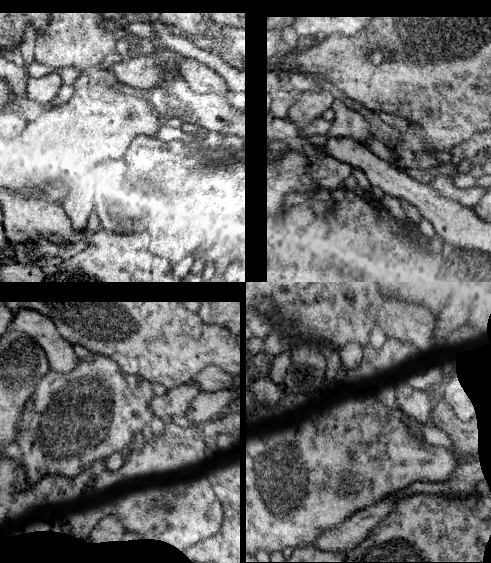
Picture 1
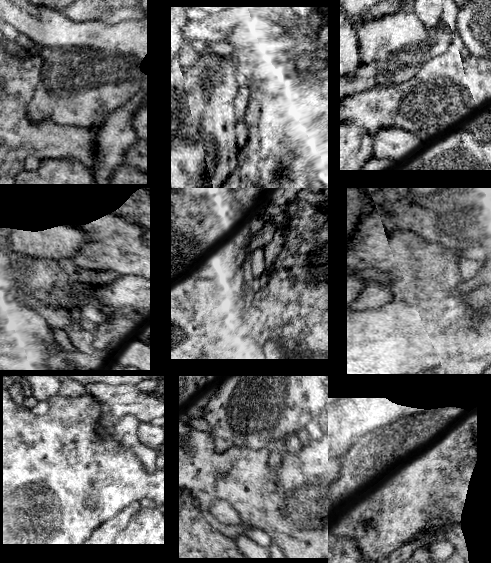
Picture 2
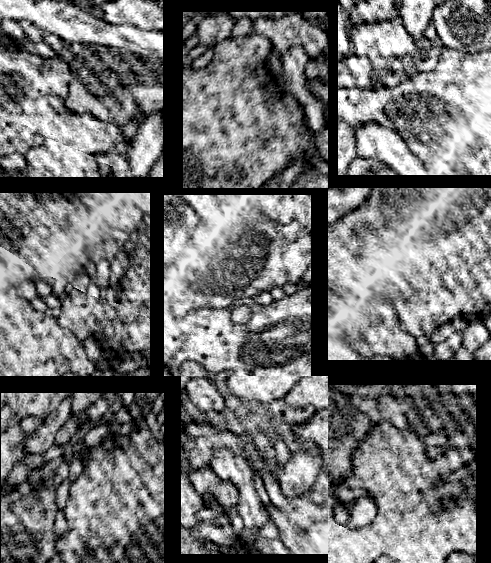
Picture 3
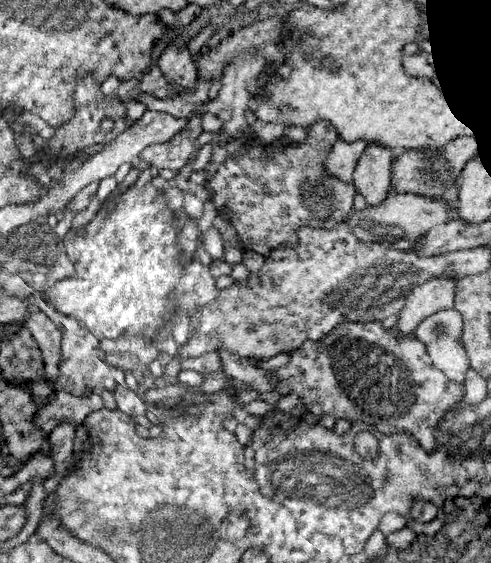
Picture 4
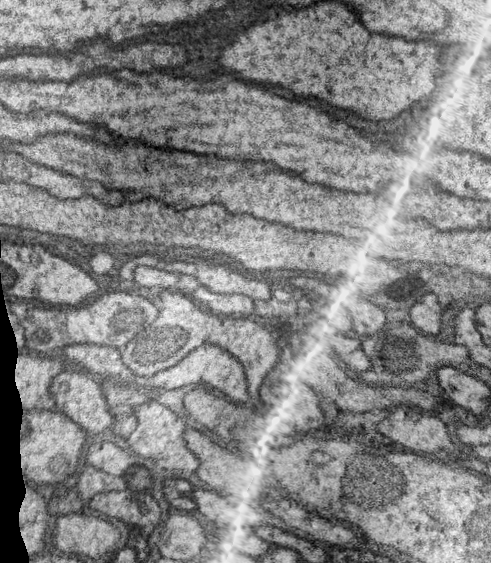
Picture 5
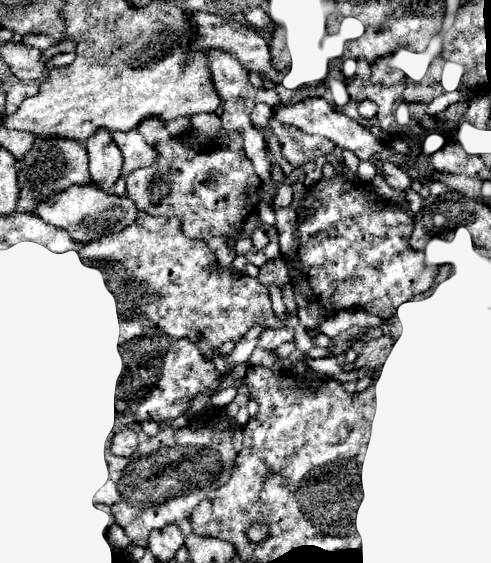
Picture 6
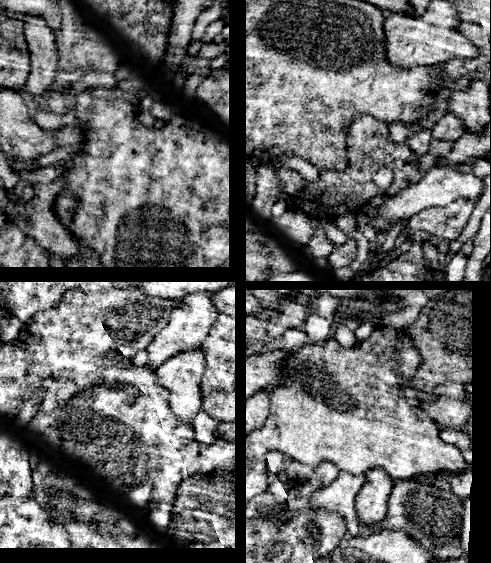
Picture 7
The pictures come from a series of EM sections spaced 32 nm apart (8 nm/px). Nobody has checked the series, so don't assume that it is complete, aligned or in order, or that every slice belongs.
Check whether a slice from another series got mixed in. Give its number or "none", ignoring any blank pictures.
5

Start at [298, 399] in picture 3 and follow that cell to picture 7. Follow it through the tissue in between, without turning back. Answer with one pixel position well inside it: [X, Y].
[434, 39]

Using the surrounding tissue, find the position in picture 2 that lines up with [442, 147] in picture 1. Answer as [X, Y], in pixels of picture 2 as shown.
[378, 557]

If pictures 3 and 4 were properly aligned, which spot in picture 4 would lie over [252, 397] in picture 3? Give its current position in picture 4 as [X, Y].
[218, 0]

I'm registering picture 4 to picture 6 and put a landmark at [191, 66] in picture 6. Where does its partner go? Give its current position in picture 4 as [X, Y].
[276, 74]

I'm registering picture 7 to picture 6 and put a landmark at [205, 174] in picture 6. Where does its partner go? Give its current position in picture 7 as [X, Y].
[279, 541]

